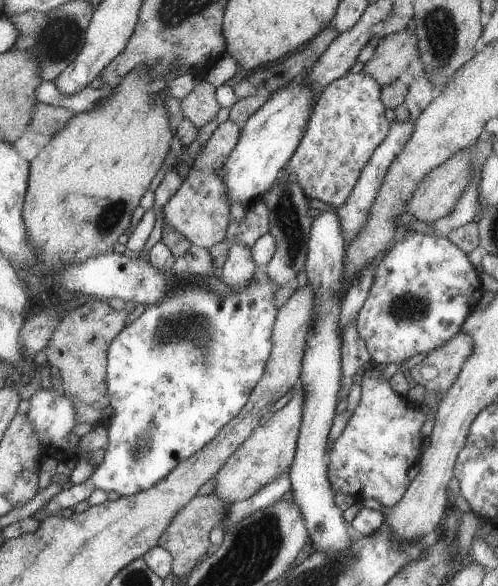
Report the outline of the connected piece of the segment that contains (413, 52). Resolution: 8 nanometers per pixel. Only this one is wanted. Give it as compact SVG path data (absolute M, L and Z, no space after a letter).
M407 29L388 34L380 41L374 55L360 67L363 73L372 76L380 86L388 85L420 56L416 33Z

